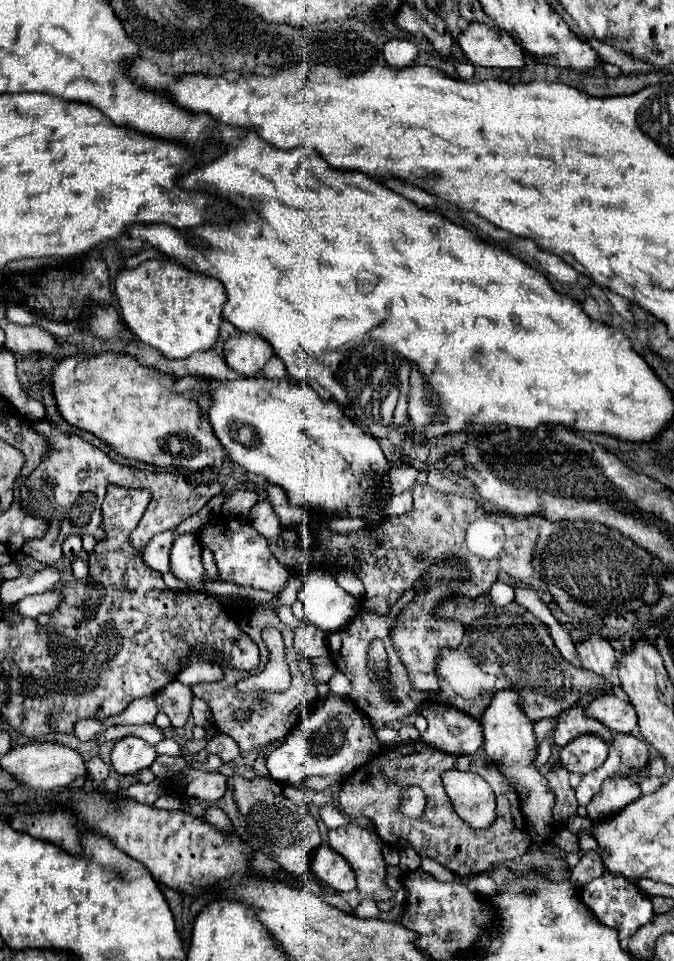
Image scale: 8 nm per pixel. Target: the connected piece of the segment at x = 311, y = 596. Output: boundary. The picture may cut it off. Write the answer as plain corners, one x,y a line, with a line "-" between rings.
316,568
308,576
303,577
303,586
298,593
298,599
306,610
306,618
314,622
320,630
324,630
326,634
344,628
360,610
360,600
356,600
352,594
340,588
334,576
330,574
330,570
324,570
324,568

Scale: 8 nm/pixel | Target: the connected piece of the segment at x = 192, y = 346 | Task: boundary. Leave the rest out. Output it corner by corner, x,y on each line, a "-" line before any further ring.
168,258
148,260
134,270
120,270
114,292
130,332
166,358
184,360
198,350
210,350
218,340
224,320
224,286
212,276
192,272

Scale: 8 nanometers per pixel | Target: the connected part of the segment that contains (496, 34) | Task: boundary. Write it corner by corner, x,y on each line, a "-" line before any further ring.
474,22
466,32
456,36
456,42
460,44
464,56
476,66
524,68
524,50
500,28

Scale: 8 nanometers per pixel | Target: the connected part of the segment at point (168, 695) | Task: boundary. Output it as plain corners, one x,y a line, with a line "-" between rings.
178,678
168,684
168,688
162,688
156,692
156,704
160,712
168,714
172,720
174,728
182,728
190,716
190,702
192,702
192,692
186,684
182,684

